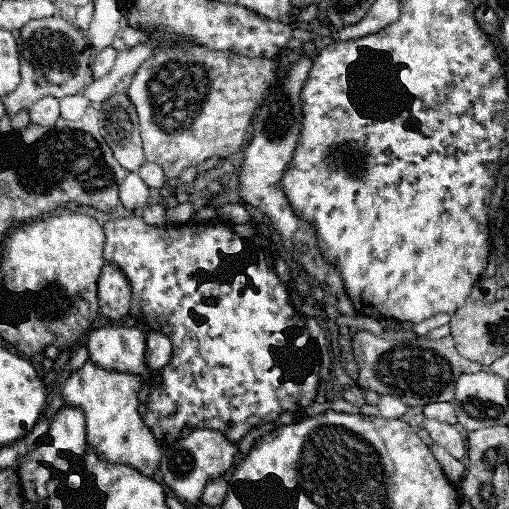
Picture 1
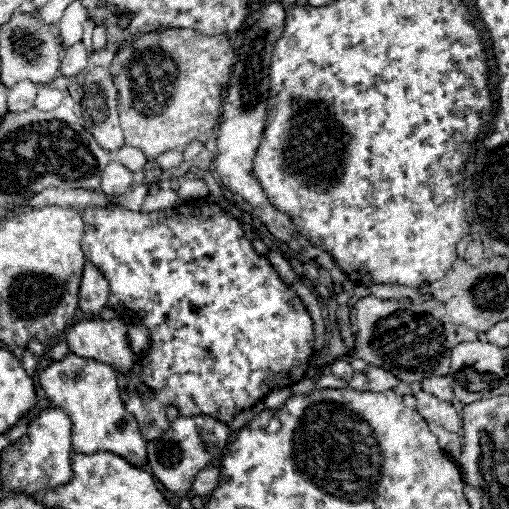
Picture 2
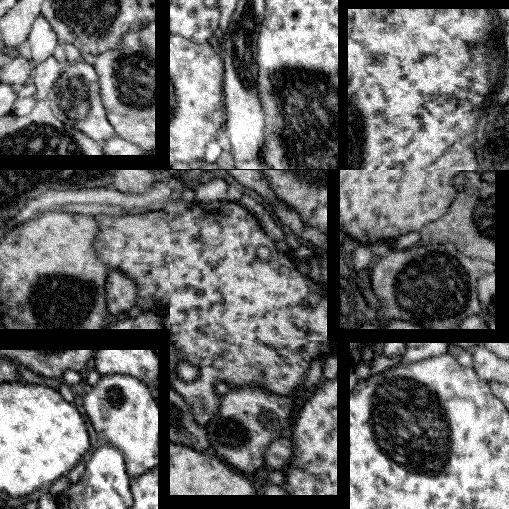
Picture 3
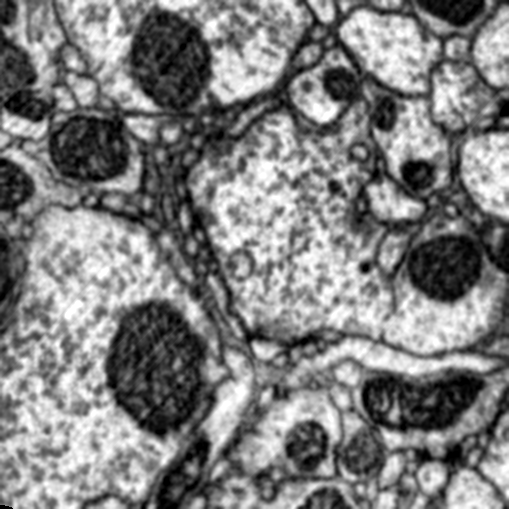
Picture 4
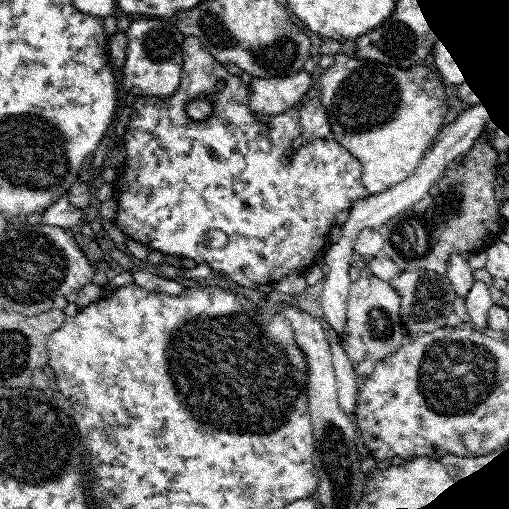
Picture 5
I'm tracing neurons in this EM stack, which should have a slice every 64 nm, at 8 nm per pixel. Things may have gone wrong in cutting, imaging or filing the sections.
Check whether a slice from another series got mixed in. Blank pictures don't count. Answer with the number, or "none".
none

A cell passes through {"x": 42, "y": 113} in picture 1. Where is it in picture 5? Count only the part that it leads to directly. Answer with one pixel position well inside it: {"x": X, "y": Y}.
{"x": 501, "y": 262}

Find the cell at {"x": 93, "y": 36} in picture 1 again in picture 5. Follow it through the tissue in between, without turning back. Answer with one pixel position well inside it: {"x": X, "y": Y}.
{"x": 477, "y": 301}

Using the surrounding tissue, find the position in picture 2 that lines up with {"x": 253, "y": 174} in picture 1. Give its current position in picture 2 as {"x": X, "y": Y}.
{"x": 231, "y": 164}

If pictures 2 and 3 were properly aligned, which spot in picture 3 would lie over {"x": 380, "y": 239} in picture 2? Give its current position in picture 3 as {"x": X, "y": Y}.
{"x": 382, "y": 194}

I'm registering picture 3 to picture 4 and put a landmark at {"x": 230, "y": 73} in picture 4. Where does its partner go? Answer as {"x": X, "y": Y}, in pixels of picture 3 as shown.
{"x": 356, "y": 427}

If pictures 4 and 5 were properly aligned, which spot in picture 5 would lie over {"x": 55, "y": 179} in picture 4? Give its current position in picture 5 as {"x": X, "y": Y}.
{"x": 31, "y": 314}

